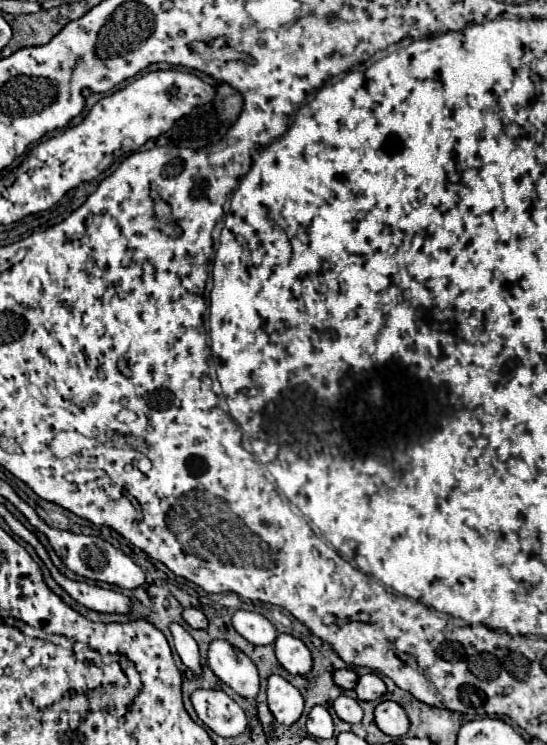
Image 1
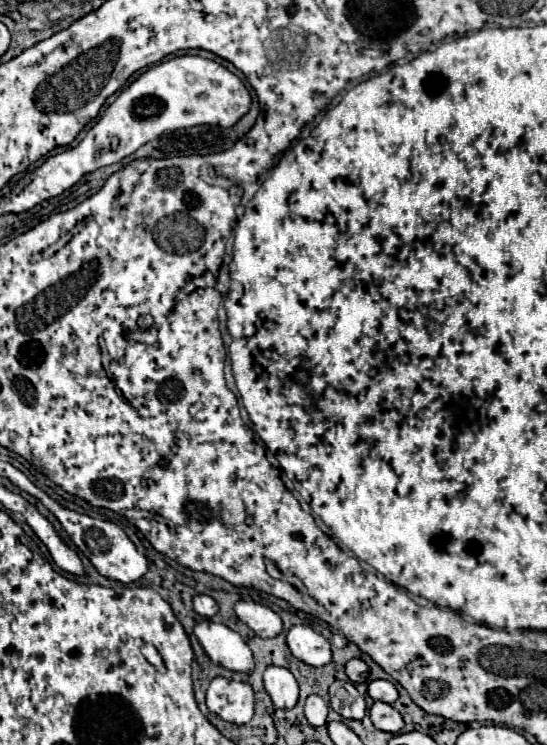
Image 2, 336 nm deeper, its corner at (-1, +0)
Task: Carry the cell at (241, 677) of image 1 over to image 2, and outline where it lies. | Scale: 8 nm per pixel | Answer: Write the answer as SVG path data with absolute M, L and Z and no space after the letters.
M200 620L194 626L194 634L206 654L220 666L236 672L250 672L254 658L242 636L224 624L212 620Z

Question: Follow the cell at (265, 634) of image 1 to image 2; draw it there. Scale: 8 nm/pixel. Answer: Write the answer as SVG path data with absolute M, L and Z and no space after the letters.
M238 600L236 606L236 616L246 622L260 638L274 638L282 632L282 620L280 616L258 602L246 602L246 600Z

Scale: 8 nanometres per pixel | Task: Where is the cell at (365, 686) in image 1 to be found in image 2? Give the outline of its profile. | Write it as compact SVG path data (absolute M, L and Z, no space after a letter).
M374 680L374 682L370 682L368 694L370 694L372 700L380 700L380 702L386 702L386 704L394 704L398 700L398 690L388 680Z

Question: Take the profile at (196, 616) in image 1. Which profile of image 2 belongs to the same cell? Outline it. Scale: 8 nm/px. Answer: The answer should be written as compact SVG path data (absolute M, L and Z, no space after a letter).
M196 594L194 596L194 610L204 616L204 618L212 618L216 612L218 612L218 604L212 596L206 596L206 594Z

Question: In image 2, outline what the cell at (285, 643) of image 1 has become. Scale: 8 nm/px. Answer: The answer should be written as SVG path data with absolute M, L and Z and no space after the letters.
M292 626L286 642L290 652L310 666L326 666L332 660L330 642L310 626Z

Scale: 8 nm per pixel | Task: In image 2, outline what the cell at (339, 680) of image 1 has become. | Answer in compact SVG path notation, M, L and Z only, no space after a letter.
M352 658L348 664L346 664L346 674L348 678L358 684L358 682L366 682L368 680L368 674L370 674L370 668L364 660L360 658Z

